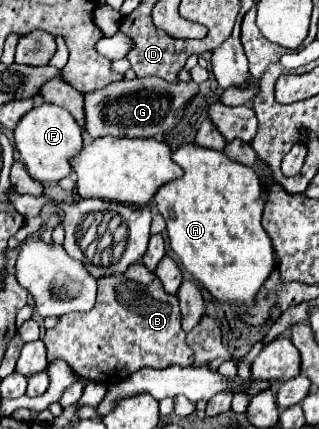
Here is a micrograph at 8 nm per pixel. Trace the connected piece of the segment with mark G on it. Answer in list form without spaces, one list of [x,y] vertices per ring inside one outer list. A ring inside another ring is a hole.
[[[134,78],[134,80],[120,80],[112,82],[106,88],[94,90],[86,94],[86,132],[92,138],[102,136],[144,136],[156,138],[166,136],[186,112],[186,106],[192,98],[198,96],[198,84],[168,84],[162,78]],[[178,112],[178,118],[176,118]]]

